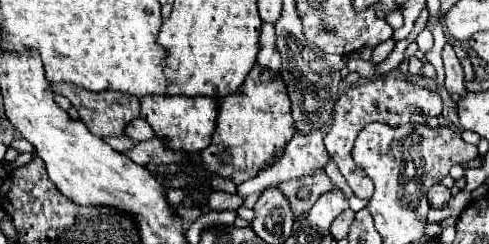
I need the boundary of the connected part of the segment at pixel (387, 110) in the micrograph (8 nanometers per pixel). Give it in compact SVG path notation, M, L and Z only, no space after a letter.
M378 76L374 80L360 82L356 86L350 86L334 104L334 126L326 136L326 150L330 158L338 164L340 172L348 180L352 190L364 190L364 198L372 198L374 194L374 184L372 180L364 174L362 168L358 168L352 162L352 144L358 136L358 132L370 124L370 122L384 122L390 126L402 126L408 122L426 122L420 112L430 114L430 116L440 116L442 112L442 98L436 90L428 86L414 84L404 78L394 78L394 76Z

